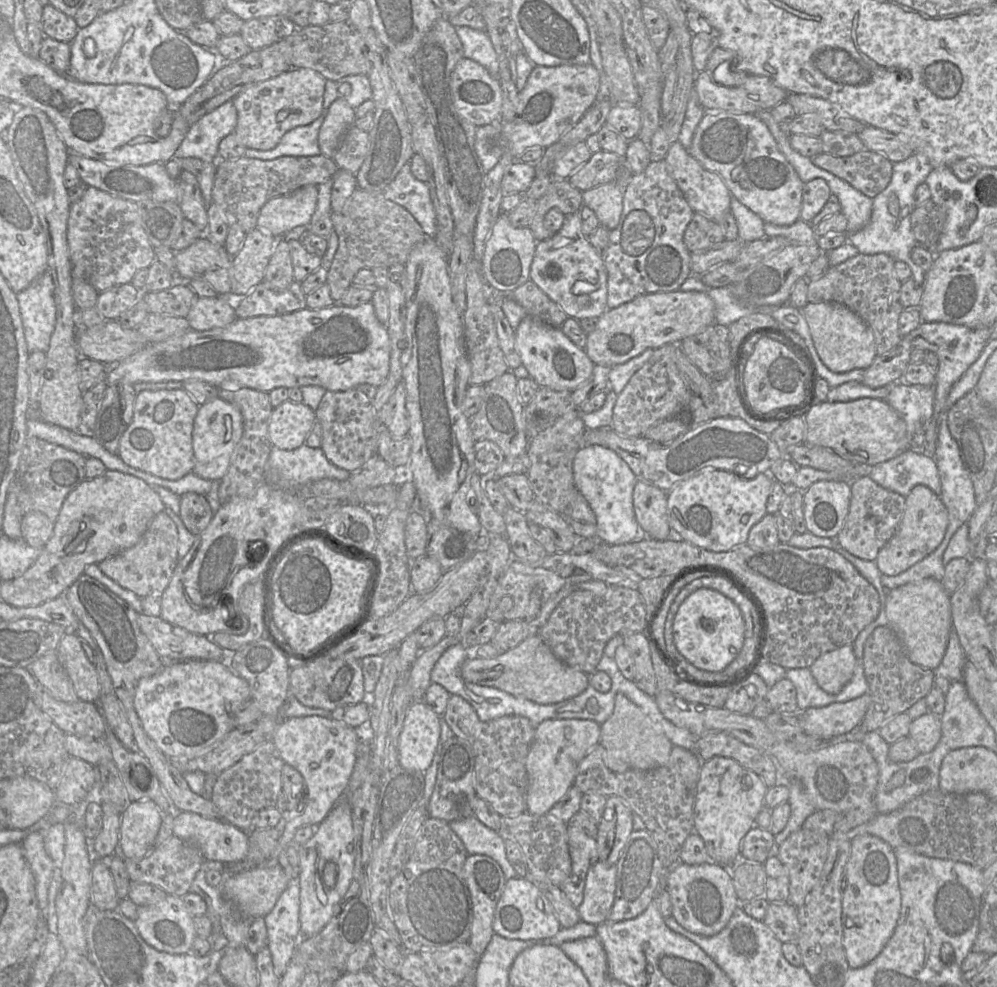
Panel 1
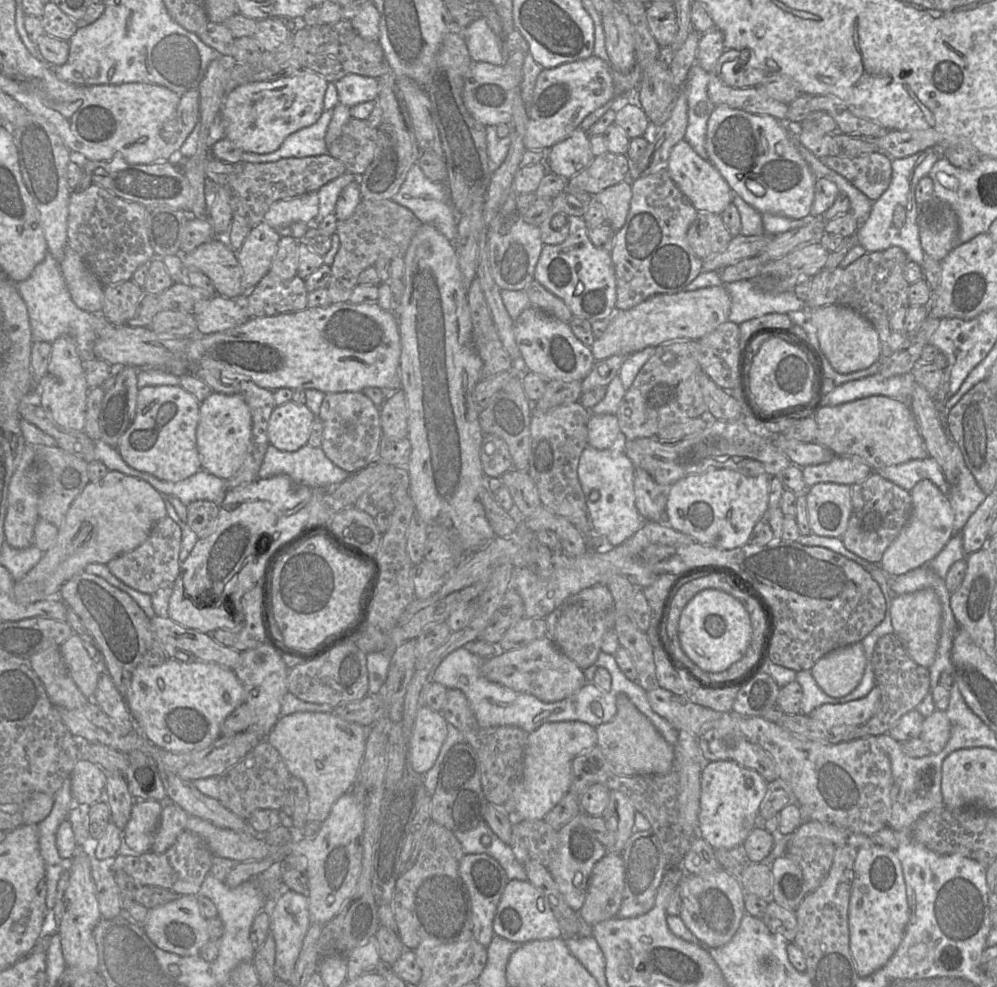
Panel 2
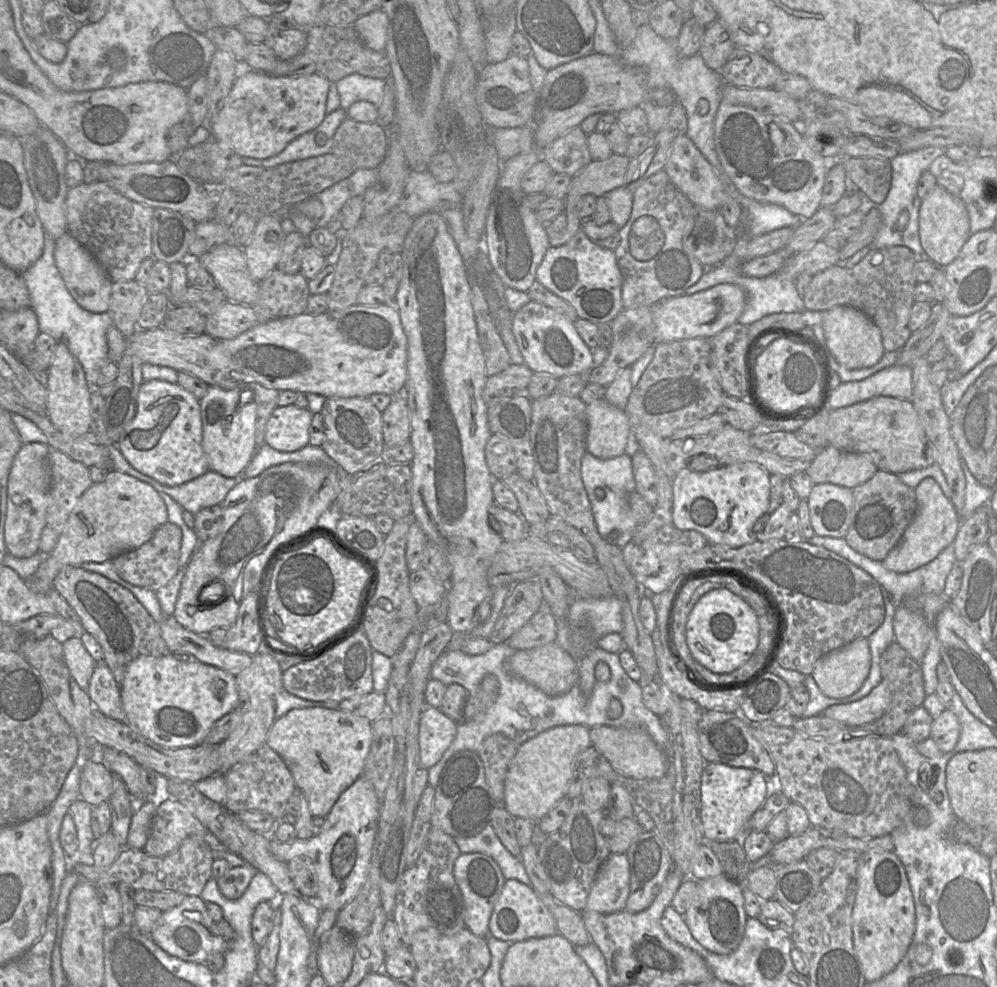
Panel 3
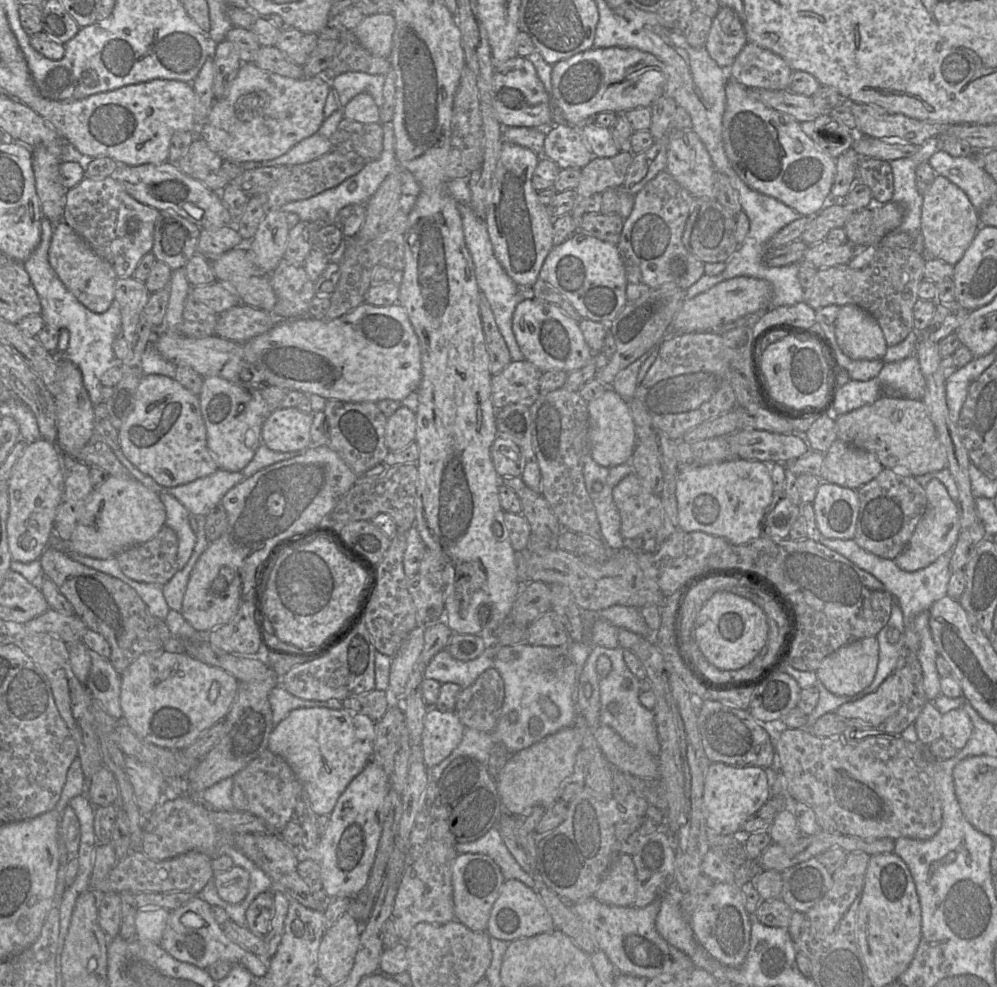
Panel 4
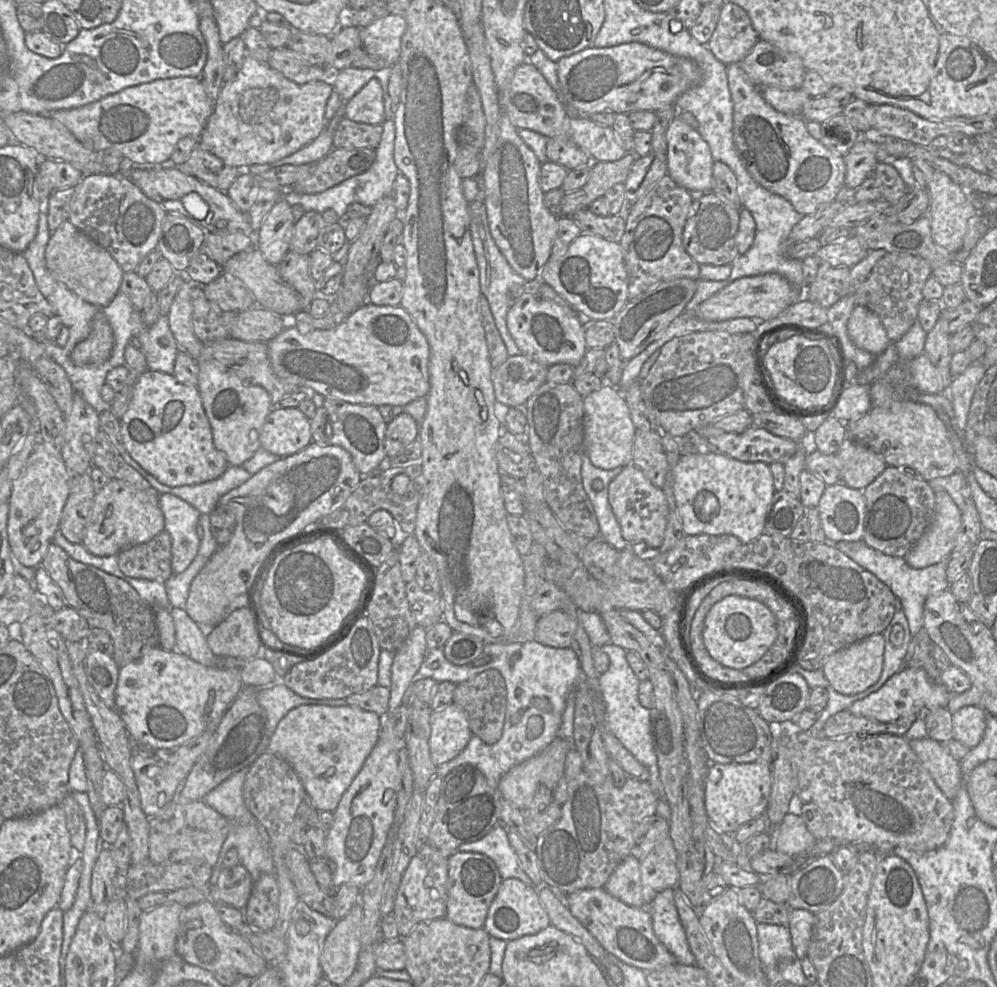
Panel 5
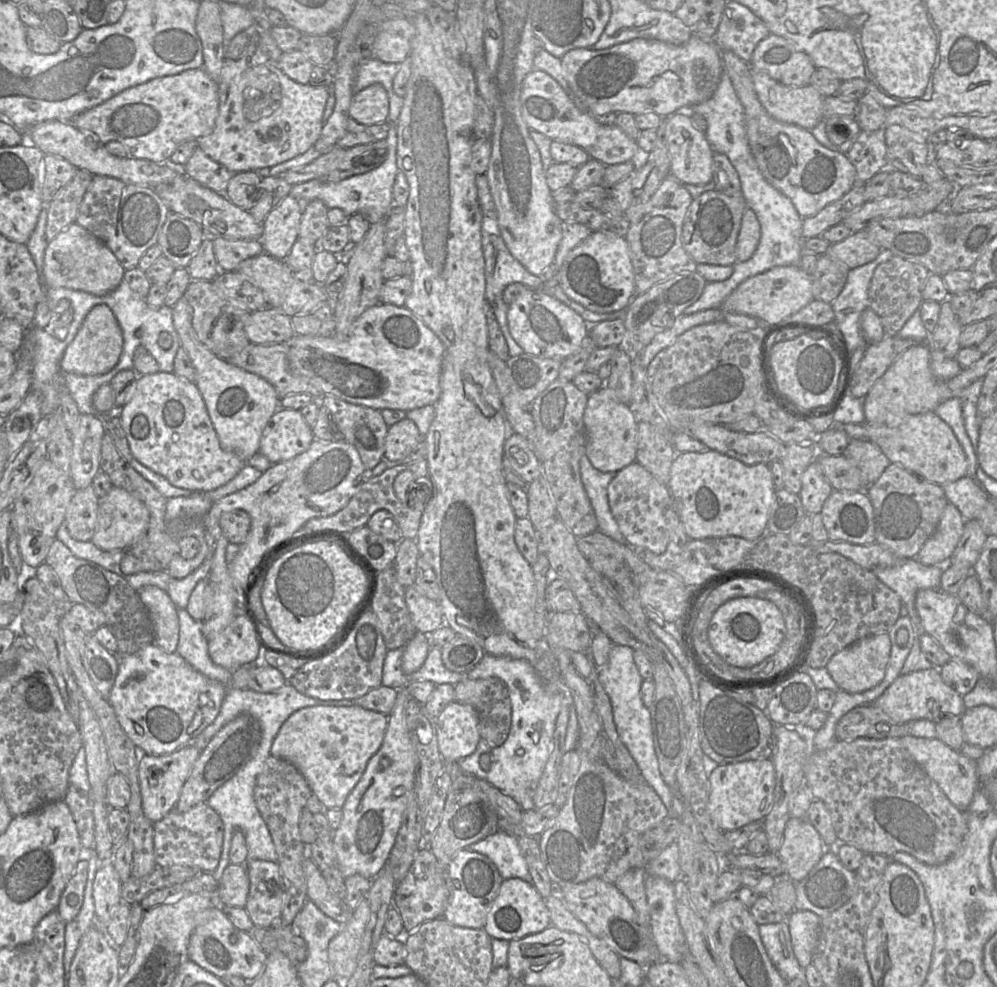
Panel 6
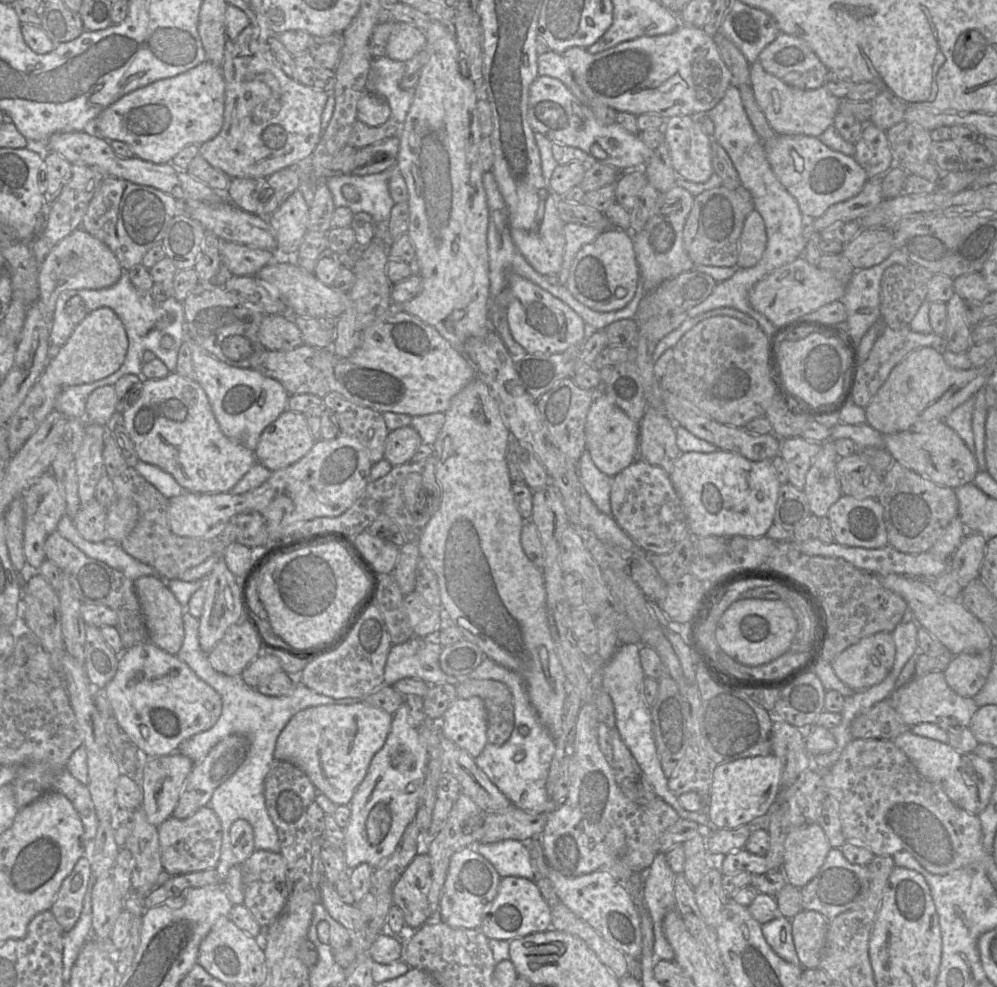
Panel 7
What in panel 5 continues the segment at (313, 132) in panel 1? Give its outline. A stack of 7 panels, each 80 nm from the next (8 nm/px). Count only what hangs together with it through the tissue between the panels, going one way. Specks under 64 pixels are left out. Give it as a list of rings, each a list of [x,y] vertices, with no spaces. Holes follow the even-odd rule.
[[[335,115],[327,122],[326,127],[316,139],[302,147],[297,152],[275,162],[251,165],[244,170],[250,171],[253,175],[260,175],[282,165],[303,165],[316,163],[334,148],[333,136],[339,122],[339,118]]]

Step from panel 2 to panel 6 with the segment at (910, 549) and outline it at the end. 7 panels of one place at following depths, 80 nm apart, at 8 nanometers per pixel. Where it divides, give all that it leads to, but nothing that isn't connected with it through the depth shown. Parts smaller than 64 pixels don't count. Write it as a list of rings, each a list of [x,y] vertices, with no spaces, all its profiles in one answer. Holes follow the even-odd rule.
[[[948,502],[934,533],[921,547],[915,559],[925,566],[945,565],[962,536],[964,523],[959,510]]]

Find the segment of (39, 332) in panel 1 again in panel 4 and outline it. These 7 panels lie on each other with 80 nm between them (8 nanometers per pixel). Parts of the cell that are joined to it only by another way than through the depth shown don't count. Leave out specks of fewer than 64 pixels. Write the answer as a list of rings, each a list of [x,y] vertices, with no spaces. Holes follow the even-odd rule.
[[[46,217],[41,220],[41,241],[31,256],[23,263],[31,283],[37,292],[41,303],[41,316],[44,323],[55,326],[59,330],[69,332],[68,347],[64,352],[57,351],[56,357],[67,359],[74,363],[82,374],[83,384],[92,404],[105,402],[101,396],[101,377],[108,369],[121,365],[113,352],[113,342],[121,335],[121,313],[113,302],[104,313],[94,313],[88,310],[79,300],[67,290],[49,263],[49,248],[54,231],[54,224]]]

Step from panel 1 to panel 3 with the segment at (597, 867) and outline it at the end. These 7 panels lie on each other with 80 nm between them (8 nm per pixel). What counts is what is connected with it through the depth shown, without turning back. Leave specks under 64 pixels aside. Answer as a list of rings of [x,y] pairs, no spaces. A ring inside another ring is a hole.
[[[610,853],[600,866],[585,910],[603,914],[625,910],[630,893],[630,867],[625,853]]]

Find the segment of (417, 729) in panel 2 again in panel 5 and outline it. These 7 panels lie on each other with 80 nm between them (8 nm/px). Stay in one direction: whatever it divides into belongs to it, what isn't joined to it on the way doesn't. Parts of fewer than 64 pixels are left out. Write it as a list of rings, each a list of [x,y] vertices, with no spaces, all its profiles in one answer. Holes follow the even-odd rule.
[[[455,703],[431,711],[430,727],[430,756],[436,766],[455,758],[473,736],[466,712]]]

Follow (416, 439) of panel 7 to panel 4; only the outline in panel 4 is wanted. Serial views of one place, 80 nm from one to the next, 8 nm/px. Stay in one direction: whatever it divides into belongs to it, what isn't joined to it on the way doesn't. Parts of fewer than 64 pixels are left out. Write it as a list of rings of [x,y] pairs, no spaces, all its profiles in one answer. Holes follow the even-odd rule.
[[[400,406],[389,418],[385,427],[385,445],[389,451],[400,451],[416,437],[415,413]]]

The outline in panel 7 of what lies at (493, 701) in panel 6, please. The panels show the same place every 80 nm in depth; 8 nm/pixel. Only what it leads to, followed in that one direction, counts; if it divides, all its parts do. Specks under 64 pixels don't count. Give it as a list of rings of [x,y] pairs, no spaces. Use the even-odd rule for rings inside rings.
[[[470,679],[456,685],[457,698],[477,696],[484,701],[487,711],[487,739],[490,744],[503,745],[514,729],[514,704],[509,688],[493,679]]]

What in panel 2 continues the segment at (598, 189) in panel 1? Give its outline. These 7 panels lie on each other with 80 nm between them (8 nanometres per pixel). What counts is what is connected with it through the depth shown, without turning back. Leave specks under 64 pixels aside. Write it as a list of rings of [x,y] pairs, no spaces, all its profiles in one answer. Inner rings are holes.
[[[623,180],[593,195],[605,208],[607,223],[616,231],[625,223],[632,197],[631,181]]]

